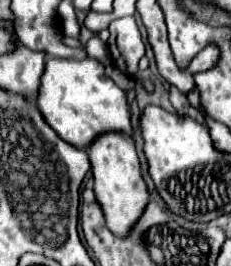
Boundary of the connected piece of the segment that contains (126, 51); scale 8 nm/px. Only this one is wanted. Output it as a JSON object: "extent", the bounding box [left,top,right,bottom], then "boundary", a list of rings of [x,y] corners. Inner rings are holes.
{"extent":[107,17,145,73],"boundary":[[[121,17],[111,21],[109,33],[107,45],[115,67],[123,73],[133,73],[133,68],[138,67],[139,60],[145,55],[145,45],[135,19]]]}

